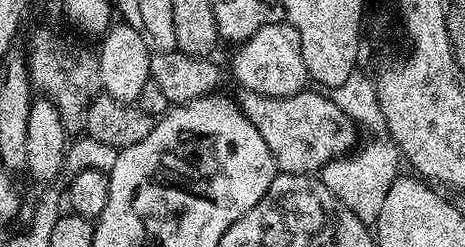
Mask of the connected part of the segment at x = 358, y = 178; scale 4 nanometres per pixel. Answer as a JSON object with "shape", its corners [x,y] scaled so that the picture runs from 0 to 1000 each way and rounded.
{"shape":[[[759,291],[744,340],[712,352],[710,389],[718,421],[727,421],[727,437],[735,437],[735,453],[753,470],[768,514],[783,522],[785,510],[796,538],[819,543],[819,559],[804,563],[794,591],[776,587],[759,603],[735,640],[720,640],[684,692],[684,713],[692,745],[701,745],[701,761],[710,761],[710,777],[718,777],[718,794],[727,794],[727,810],[735,810],[735,826],[744,826],[744,842],[753,842],[753,858],[770,874],[770,891],[804,907],[813,891],[813,858],[822,858],[822,826],[830,826],[830,777],[839,777],[839,745],[862,717],[865,628],[841,559],[826,551],[834,522],[826,498],[822,437],[813,421],[806,328],[774,296]]]}

